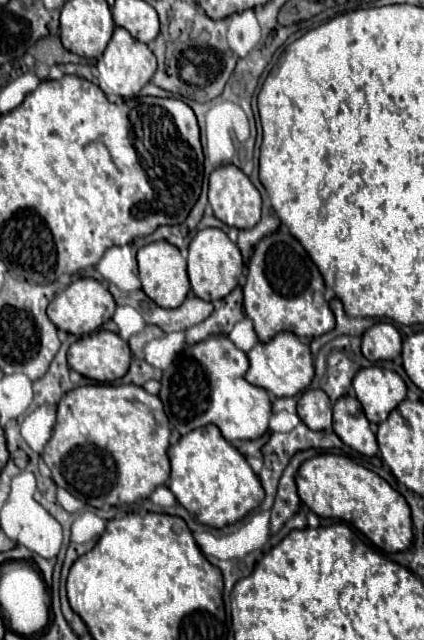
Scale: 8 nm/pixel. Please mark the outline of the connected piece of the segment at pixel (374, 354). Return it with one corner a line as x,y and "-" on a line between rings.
390,323
372,325
362,337
362,353
368,361
388,361
402,351
402,337

